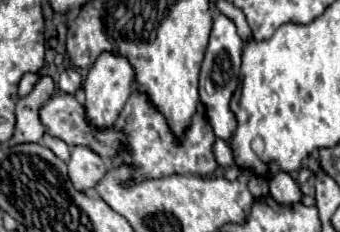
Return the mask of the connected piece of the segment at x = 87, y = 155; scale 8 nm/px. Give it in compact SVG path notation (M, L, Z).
M84 145L72 147L70 161L68 161L68 175L80 191L92 189L94 183L98 183L98 179L102 179L106 171L108 171L106 161L90 147Z

